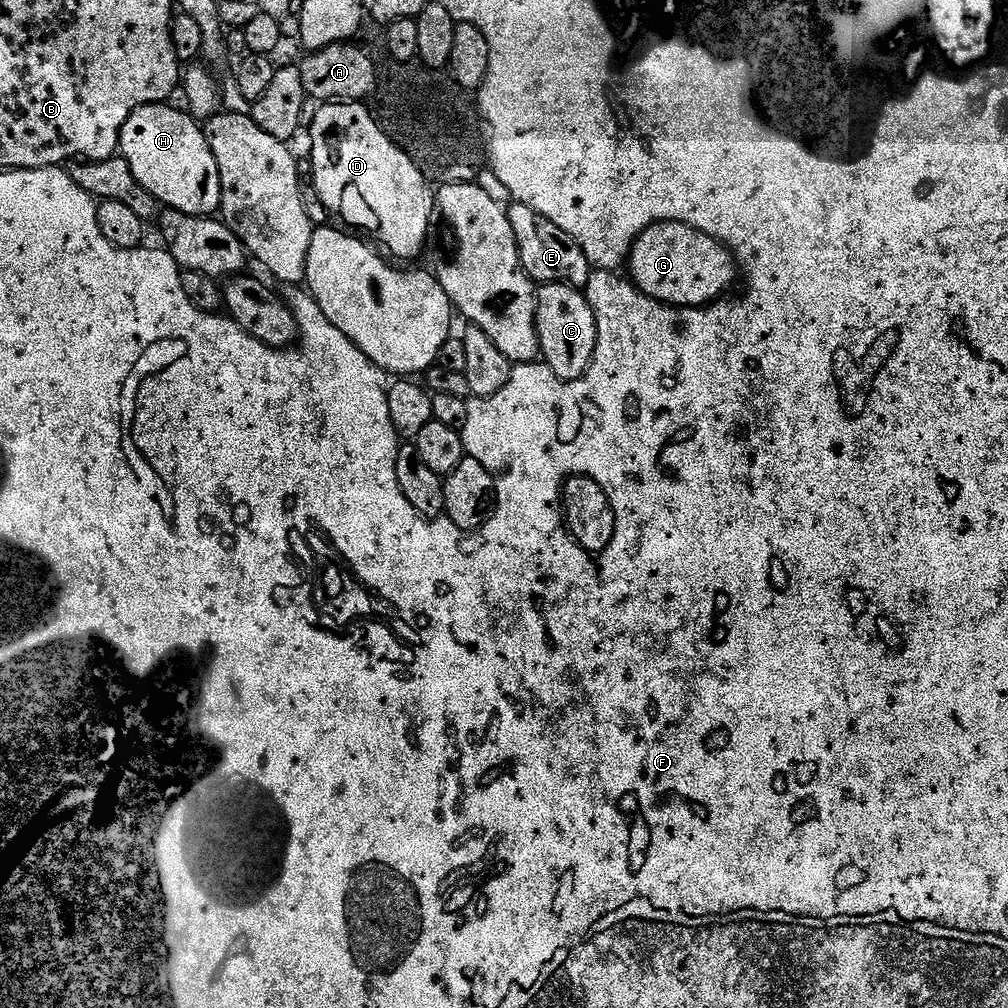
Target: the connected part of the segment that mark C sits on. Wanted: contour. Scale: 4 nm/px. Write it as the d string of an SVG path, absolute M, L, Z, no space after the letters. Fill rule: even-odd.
M545 284L536 293L536 329L543 363L560 380L577 380L588 373L596 349L596 315L587 295L568 284Z

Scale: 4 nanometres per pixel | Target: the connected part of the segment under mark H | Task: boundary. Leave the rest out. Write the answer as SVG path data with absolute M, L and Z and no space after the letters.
M171 103L143 104L122 126L120 135L119 155L134 170L134 178L164 208L173 208L182 214L195 216L212 216L220 211L220 175L218 162L214 162L214 154L210 150L208 136L195 116L183 107L171 108Z

